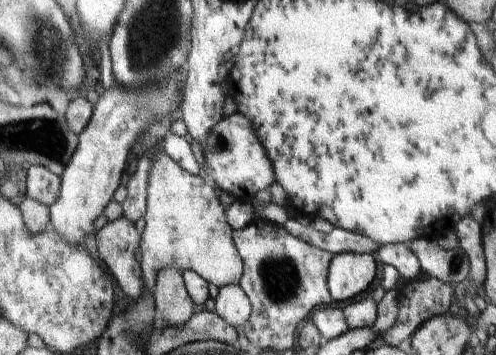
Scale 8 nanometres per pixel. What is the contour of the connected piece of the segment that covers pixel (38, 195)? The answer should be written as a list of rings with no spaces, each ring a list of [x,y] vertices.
[[[31,165],[27,169],[27,196],[42,205],[51,207],[61,191],[61,179],[48,168]]]

